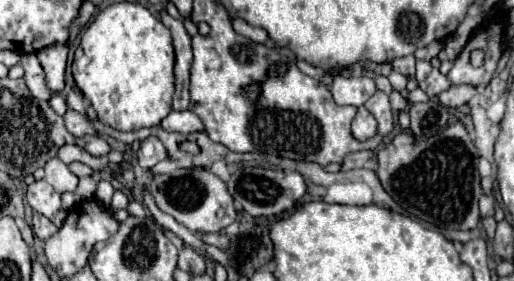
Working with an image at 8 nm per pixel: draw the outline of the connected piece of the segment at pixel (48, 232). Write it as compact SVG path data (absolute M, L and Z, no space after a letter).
M34 212L34 216L32 216L32 230L34 230L36 238L48 240L56 232L56 226L46 216L40 216L40 214Z

